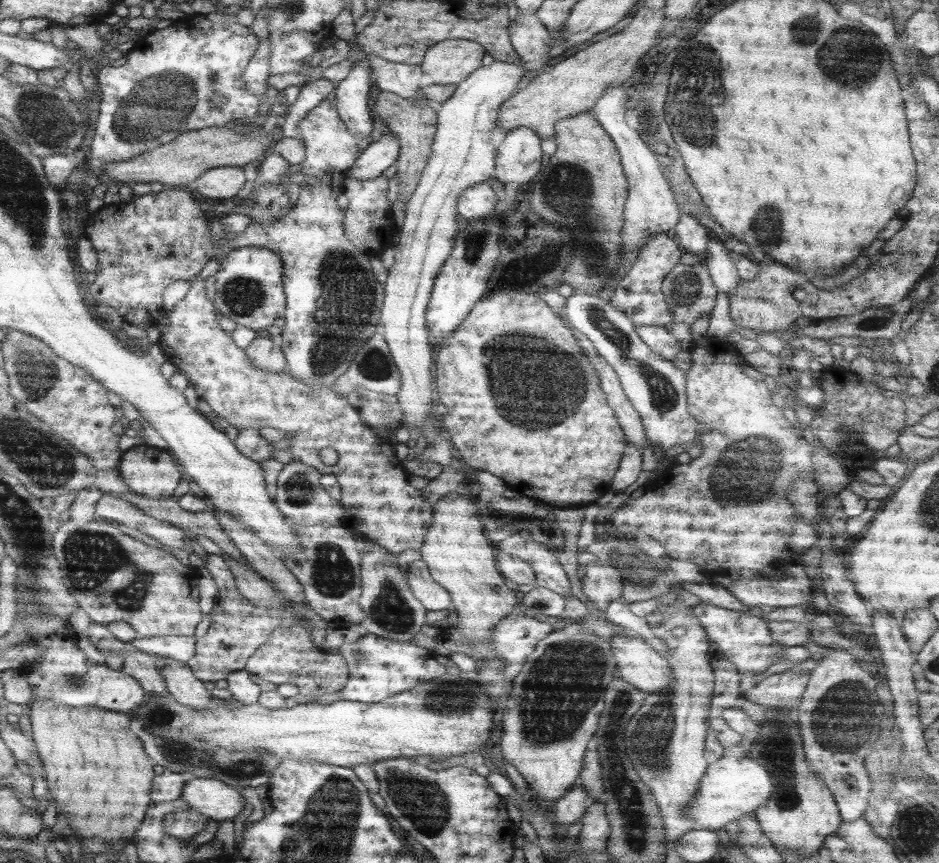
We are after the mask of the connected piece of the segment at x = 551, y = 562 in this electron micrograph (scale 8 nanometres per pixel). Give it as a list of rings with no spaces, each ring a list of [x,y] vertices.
[[[512,534],[510,538],[495,544],[495,547],[510,556],[528,562],[536,572],[536,587],[542,586],[554,590],[562,596],[571,594],[568,576],[564,574],[562,566],[556,562],[556,556],[550,552],[550,548],[536,542],[526,542],[520,534]]]

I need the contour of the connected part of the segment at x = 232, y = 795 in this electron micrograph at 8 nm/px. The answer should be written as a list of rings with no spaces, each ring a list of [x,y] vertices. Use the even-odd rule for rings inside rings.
[[[191,778],[181,792],[182,800],[192,811],[217,822],[232,821],[245,804],[235,787],[216,779]]]

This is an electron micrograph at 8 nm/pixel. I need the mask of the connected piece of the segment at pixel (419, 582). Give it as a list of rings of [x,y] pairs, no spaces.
[[[414,560],[407,570],[408,584],[413,595],[424,605],[426,610],[451,609],[451,596],[440,584],[436,584],[426,570],[426,564],[422,560]]]

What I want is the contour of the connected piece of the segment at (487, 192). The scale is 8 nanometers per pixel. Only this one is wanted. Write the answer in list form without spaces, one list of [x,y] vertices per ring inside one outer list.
[[[479,182],[470,188],[465,188],[456,201],[456,212],[462,218],[469,220],[483,219],[496,214],[495,206],[498,196],[489,182]]]

